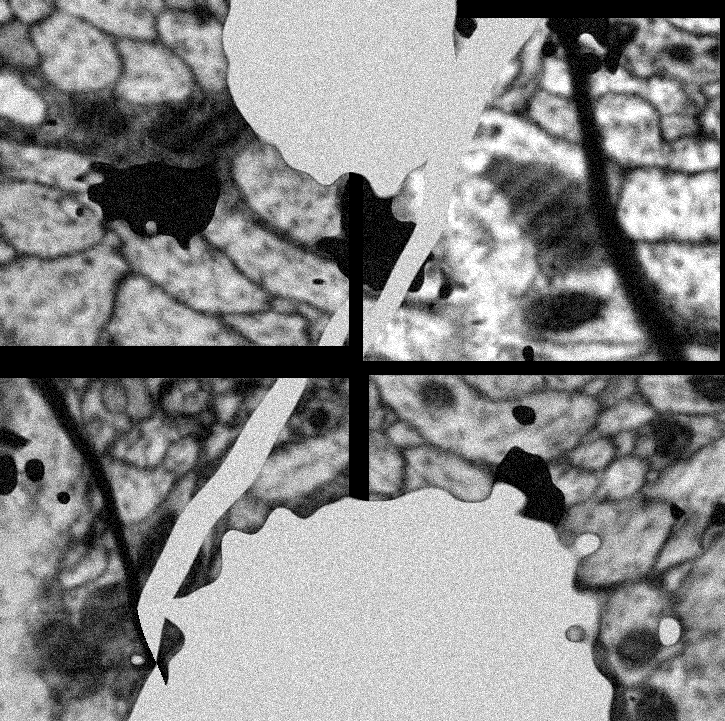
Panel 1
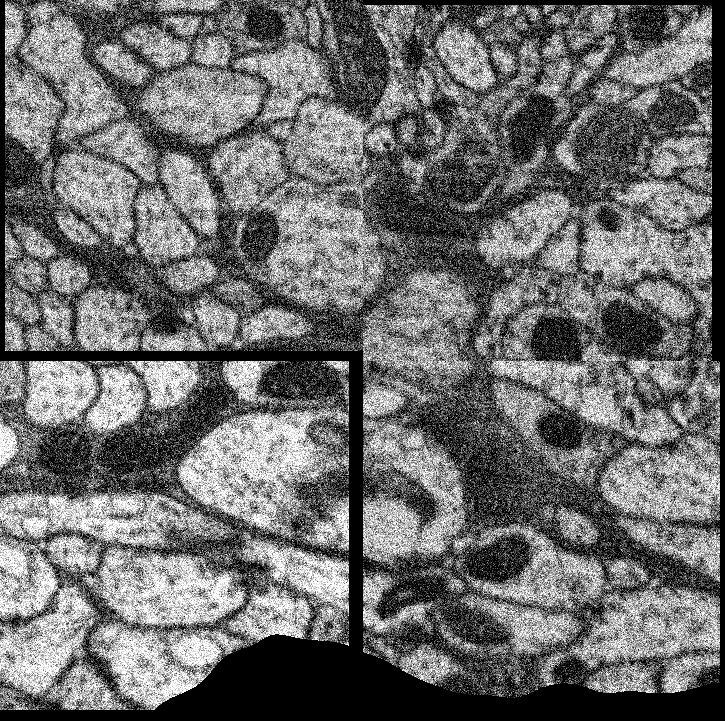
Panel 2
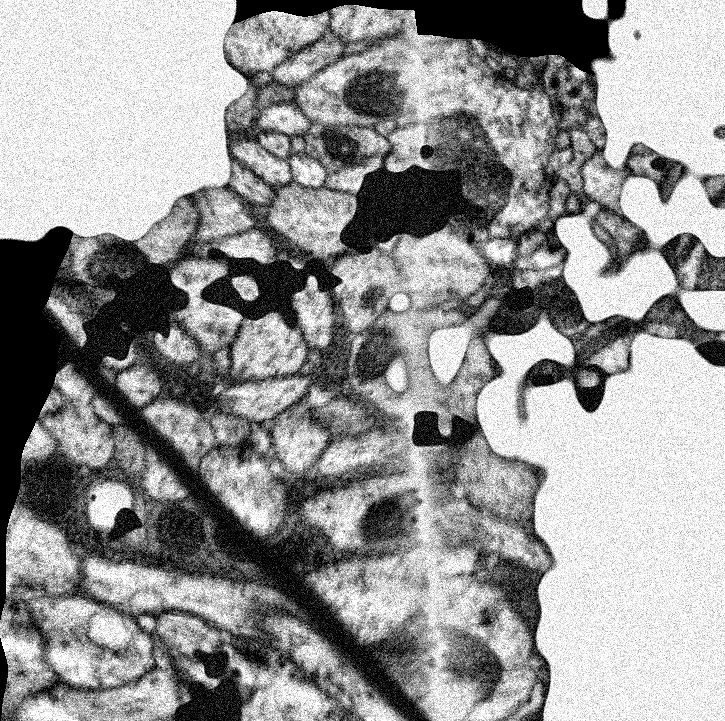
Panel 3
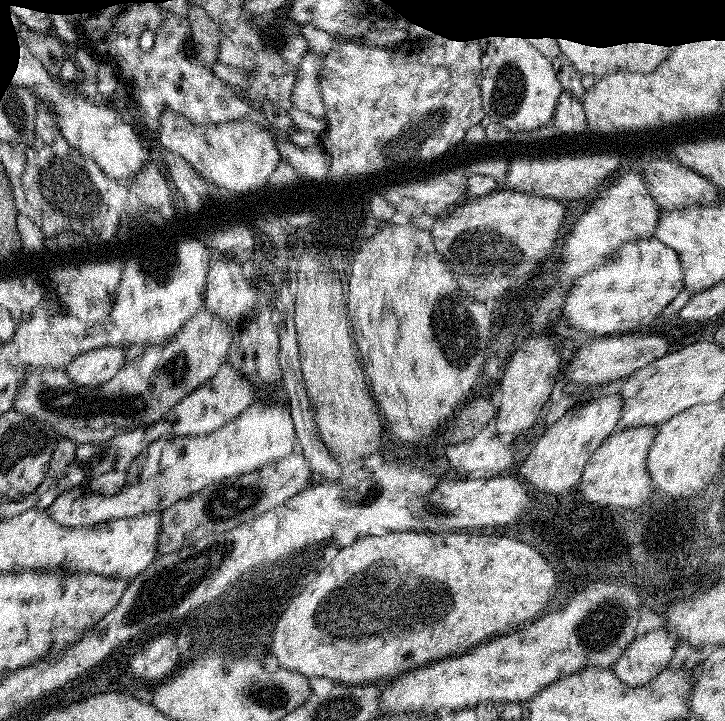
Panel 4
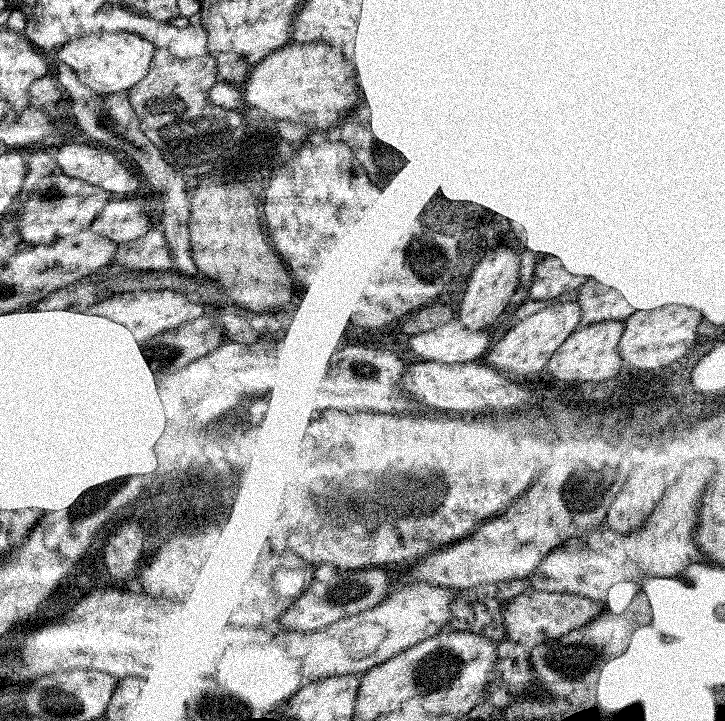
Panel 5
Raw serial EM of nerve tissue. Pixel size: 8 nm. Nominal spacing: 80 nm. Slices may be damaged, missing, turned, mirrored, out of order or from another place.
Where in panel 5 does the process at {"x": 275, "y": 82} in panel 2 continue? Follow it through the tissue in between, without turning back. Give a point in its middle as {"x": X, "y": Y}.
{"x": 354, "y": 11}

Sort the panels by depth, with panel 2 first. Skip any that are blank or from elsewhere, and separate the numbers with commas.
2, 3, 1, 4, 5

